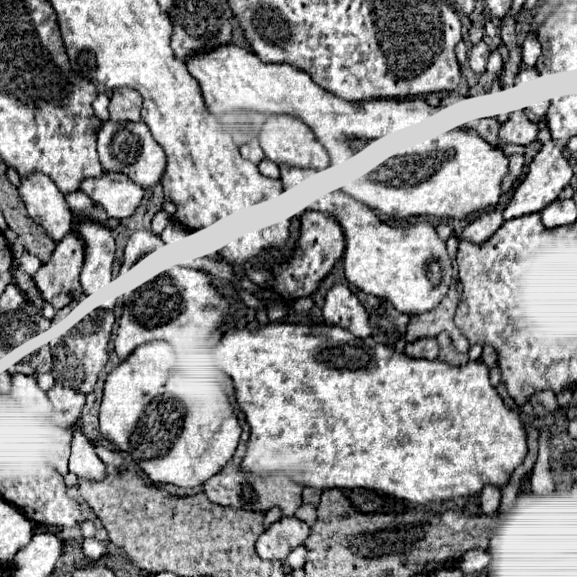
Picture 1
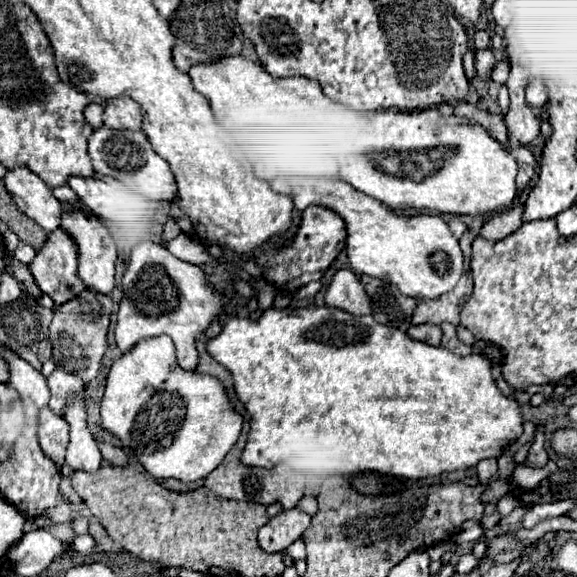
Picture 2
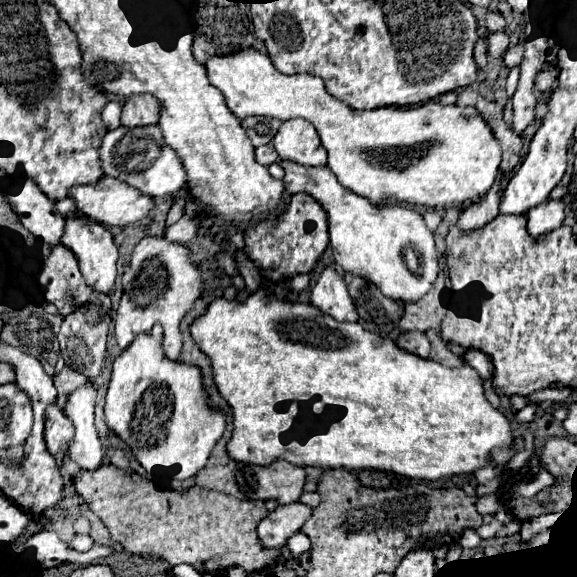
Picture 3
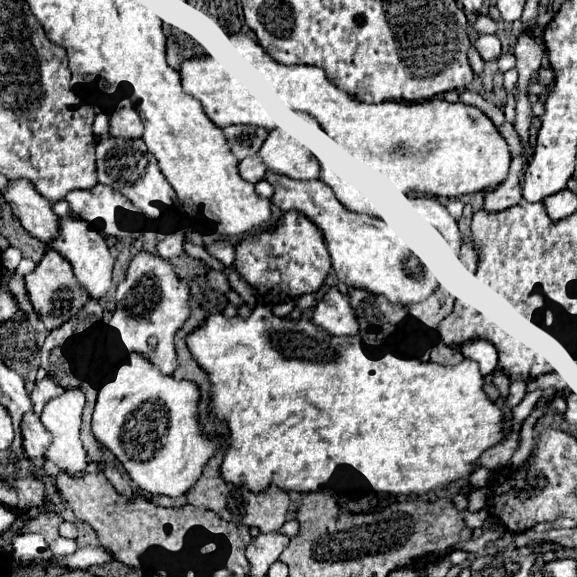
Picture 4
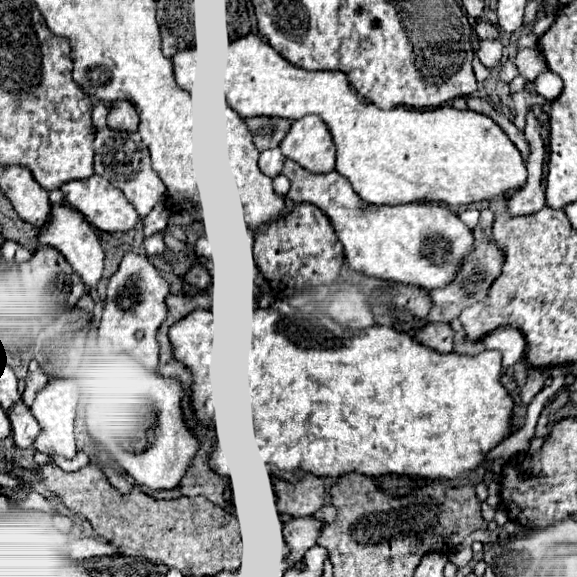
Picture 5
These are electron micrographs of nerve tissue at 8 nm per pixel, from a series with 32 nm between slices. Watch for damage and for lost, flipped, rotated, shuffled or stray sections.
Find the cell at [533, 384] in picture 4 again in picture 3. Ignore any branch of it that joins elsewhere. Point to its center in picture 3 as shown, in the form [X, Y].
[558, 394]

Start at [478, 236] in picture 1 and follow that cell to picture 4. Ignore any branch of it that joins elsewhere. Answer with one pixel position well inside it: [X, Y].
[510, 194]

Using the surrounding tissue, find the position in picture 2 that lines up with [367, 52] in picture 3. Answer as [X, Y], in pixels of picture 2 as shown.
[364, 53]

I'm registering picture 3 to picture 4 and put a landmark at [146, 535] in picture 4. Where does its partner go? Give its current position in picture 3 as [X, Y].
[155, 522]

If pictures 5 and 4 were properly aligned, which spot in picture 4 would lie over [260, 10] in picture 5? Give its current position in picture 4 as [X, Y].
[248, 5]

